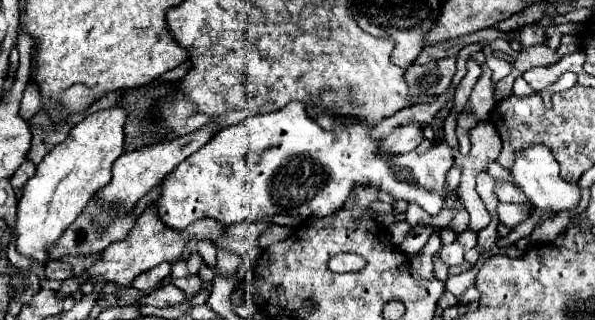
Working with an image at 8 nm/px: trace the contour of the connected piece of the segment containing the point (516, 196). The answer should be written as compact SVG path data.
M498 181L496 183L496 195L498 195L500 203L528 203L526 195L512 183Z

